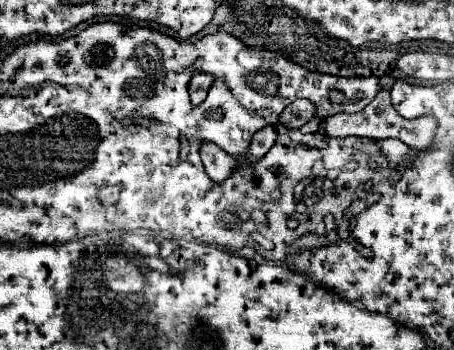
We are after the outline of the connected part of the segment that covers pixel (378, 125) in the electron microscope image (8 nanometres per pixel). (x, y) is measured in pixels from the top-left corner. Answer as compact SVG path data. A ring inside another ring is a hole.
M383 76L379 79L381 87L380 94L360 112L354 114L336 114L330 116L328 120L324 120L324 132L332 138L346 138L346 136L366 136L372 140L384 140L384 138L398 138L402 142L406 142L410 148L414 150L424 150L432 144L432 136L436 132L436 120L432 120L432 116L424 116L420 120L406 120L400 118L400 114L392 108L390 91L395 79L391 76Z

